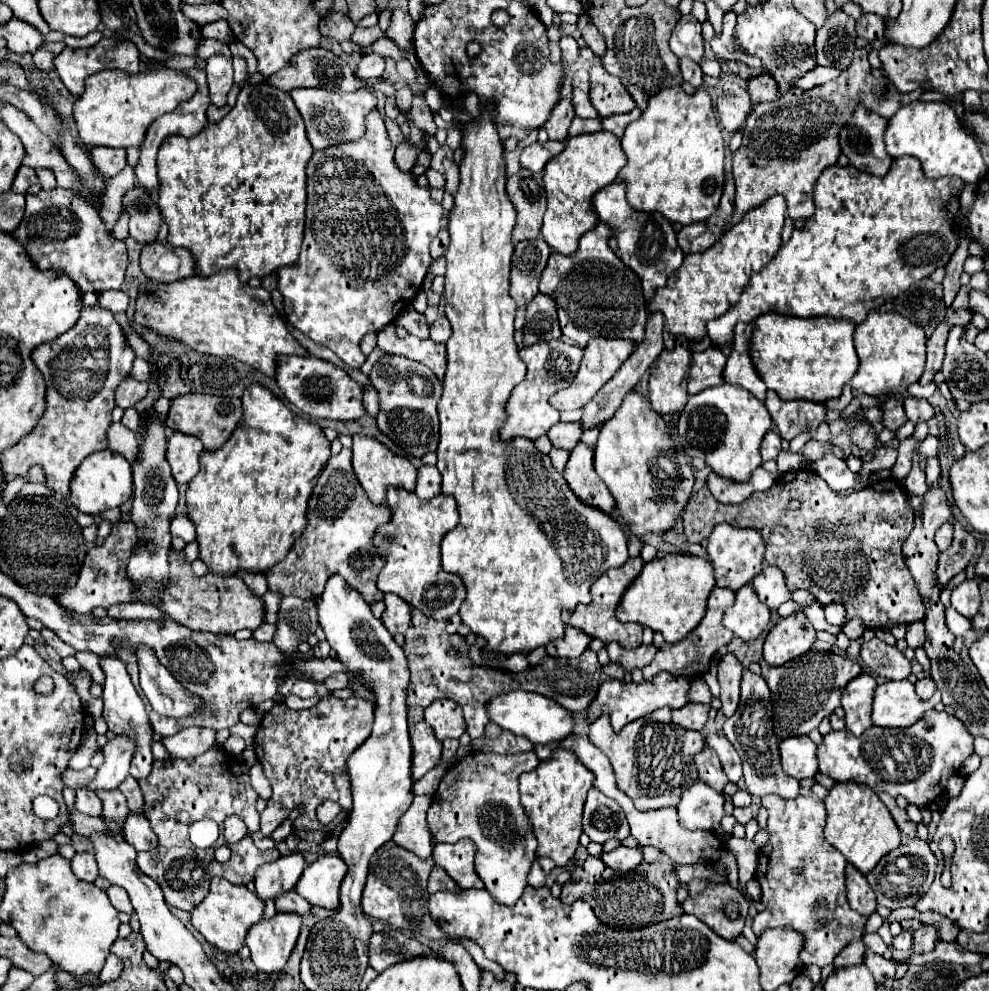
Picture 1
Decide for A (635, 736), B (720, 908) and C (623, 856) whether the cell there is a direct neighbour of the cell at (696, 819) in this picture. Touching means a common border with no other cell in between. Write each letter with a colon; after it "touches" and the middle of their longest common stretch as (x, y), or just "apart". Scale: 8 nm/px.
A: touches (683, 791)
B: apart
C: apart

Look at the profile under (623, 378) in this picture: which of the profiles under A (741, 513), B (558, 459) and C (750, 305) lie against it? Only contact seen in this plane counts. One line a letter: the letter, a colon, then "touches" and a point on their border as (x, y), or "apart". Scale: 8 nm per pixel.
A: apart
B: apart
C: apart

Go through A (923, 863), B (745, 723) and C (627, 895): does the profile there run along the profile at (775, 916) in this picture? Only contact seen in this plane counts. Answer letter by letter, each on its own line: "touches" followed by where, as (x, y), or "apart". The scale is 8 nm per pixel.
A: apart
B: touches (779, 796)
C: apart

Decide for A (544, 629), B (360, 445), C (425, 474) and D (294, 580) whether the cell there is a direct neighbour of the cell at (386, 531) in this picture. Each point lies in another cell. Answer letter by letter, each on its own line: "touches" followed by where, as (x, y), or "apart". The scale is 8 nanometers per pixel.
A: touches (440, 550)
B: touches (396, 487)
C: touches (425, 499)
D: touches (376, 548)

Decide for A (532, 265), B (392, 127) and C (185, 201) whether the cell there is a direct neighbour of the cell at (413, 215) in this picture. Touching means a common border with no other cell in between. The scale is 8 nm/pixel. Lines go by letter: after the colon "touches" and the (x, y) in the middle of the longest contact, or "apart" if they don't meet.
A: apart
B: touches (388, 134)
C: touches (304, 215)

